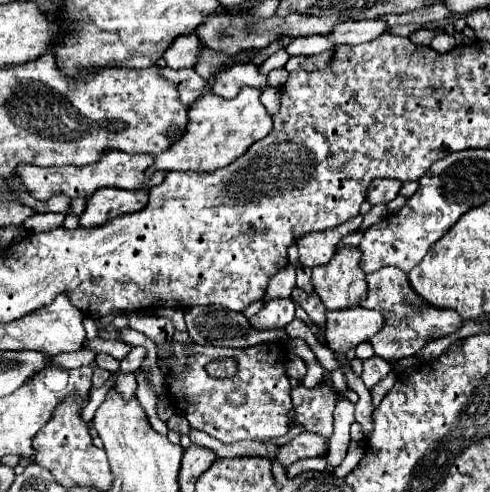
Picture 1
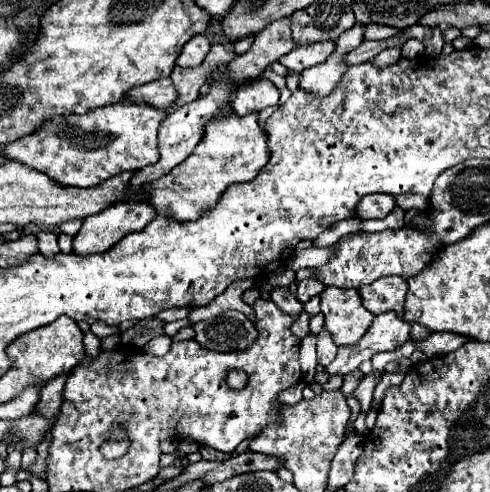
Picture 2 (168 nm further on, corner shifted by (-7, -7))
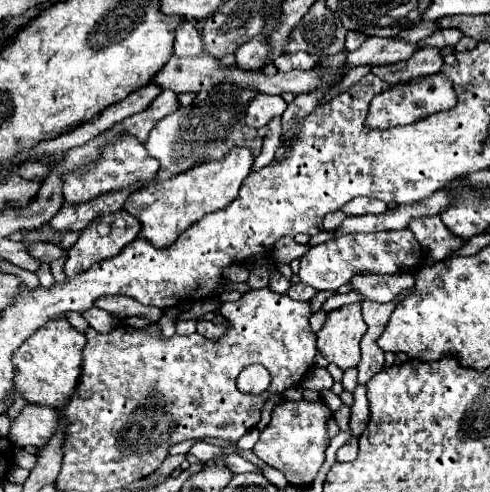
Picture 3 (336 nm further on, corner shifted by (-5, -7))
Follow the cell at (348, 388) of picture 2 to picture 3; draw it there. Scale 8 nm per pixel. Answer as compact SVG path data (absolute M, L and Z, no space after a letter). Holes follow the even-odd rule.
M342 403L340 408L334 413L336 422L342 431L349 430L349 420L351 415L351 407L347 404Z

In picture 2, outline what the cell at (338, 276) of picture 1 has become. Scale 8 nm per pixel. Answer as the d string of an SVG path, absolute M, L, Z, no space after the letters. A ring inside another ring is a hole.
M324 288L322 314L324 326L332 332L336 346L356 344L374 320L364 304L360 290L356 288Z

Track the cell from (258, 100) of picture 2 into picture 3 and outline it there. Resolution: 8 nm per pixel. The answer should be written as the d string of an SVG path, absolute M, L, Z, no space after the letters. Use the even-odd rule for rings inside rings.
M258 94L246 114L246 124L252 128L262 128L276 116L280 116L286 110L286 102L282 96L270 96L270 94Z

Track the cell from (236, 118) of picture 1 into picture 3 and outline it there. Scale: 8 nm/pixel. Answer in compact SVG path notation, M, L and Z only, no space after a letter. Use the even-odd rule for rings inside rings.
M232 148L232 152L224 160L204 162L166 182L154 182L146 188L132 192L124 204L124 210L140 220L142 230L138 238L148 240L154 248L168 248L194 222L210 212L226 208L234 200L234 196L238 196L238 190L244 178L250 174L252 164L254 156L250 150Z

